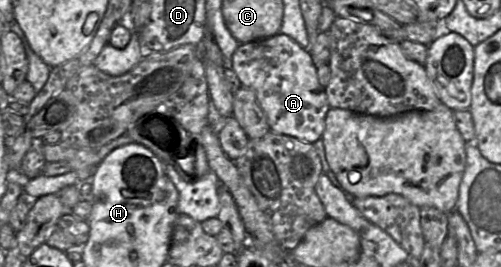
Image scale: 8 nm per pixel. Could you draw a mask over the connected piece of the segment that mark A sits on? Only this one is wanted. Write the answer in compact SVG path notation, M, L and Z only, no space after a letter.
M278 33L266 39L240 44L232 56L232 70L236 73L241 85L255 94L272 132L295 137L311 144L321 139L330 106L324 88L318 81L317 67L309 49L302 48L289 36Z

